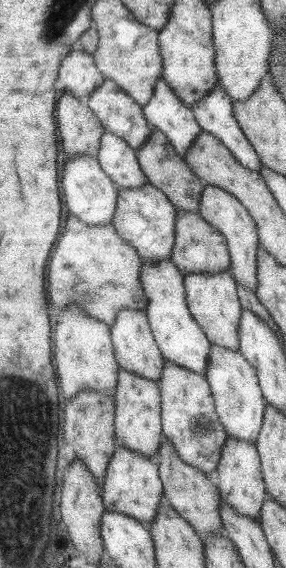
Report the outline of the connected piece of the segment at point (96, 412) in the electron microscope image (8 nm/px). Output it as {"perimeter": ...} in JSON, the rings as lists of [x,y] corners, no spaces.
{"perimeter":[[[81,391],[65,404],[65,423],[63,423],[63,437],[76,453],[76,459],[81,459],[91,475],[95,477],[101,487],[105,481],[108,463],[117,449],[115,433],[115,401],[114,397],[107,397],[99,391]]]}

